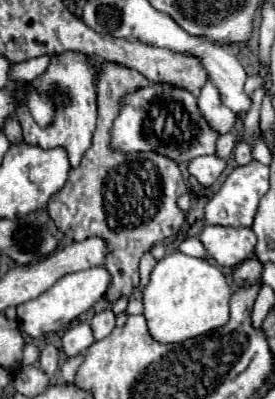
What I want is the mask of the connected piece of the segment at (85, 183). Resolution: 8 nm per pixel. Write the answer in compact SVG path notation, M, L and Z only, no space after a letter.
M105 62L99 66L99 82L97 82L99 118L97 118L97 128L93 132L93 144L83 154L81 164L71 170L69 182L65 184L65 188L59 194L55 194L47 206L47 212L49 212L51 220L55 222L57 230L61 230L71 240L83 240L87 236L101 236L111 246L111 252L109 252L107 262L105 262L105 268L113 276L113 282L107 290L109 300L117 300L119 296L127 296L139 284L139 260L141 260L141 256L151 248L151 244L161 242L163 238L175 236L179 232L181 224L185 222L185 214L177 208L175 200L187 192L187 186L183 180L183 172L179 170L179 166L173 160L163 158L161 154L155 154L155 152L121 154L121 152L109 150L111 124L119 112L117 100L121 96L125 96L127 92L133 92L133 90L147 86L147 84L149 84L149 80L143 74L123 66L119 62Z

